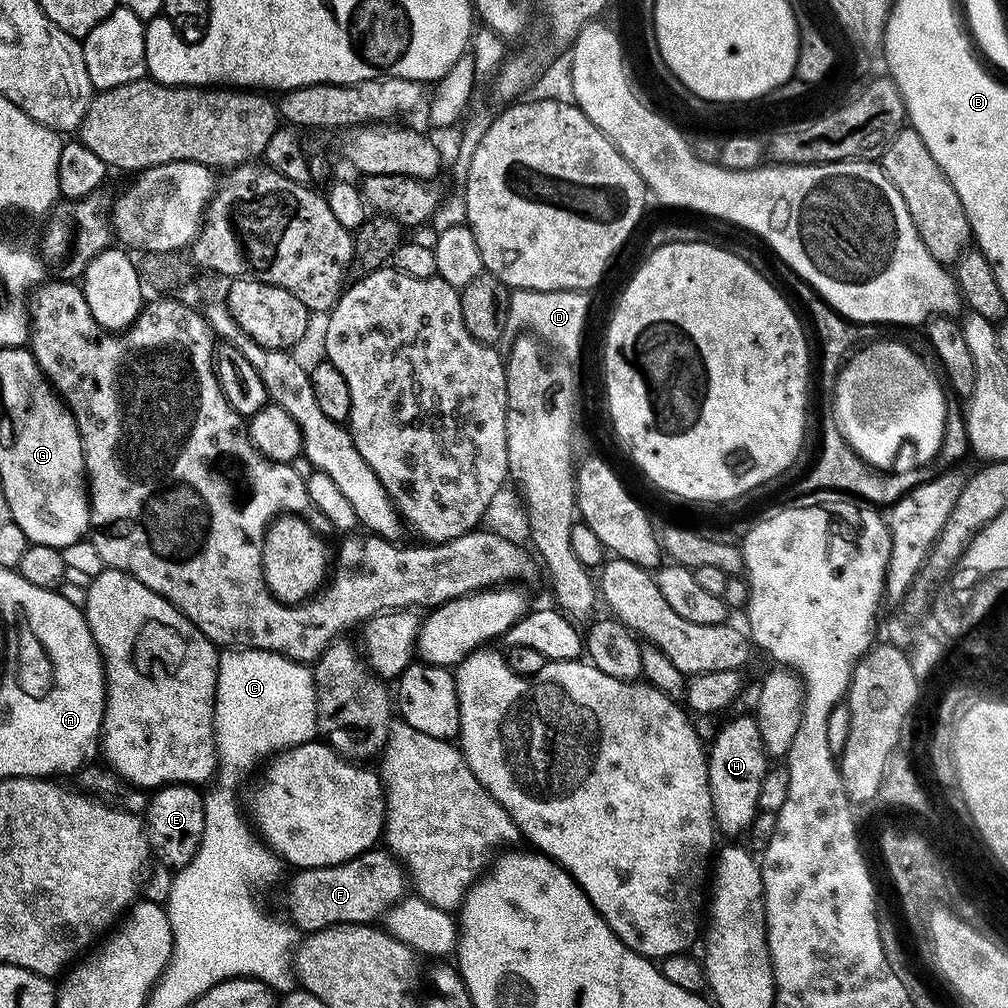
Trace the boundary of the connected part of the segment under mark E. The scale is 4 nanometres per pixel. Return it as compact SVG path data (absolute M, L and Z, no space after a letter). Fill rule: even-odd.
M165 784L155 789L148 798L146 813L146 831L153 857L161 865L171 869L184 868L198 854L202 842L202 830L206 826L204 809L205 793L191 784Z

